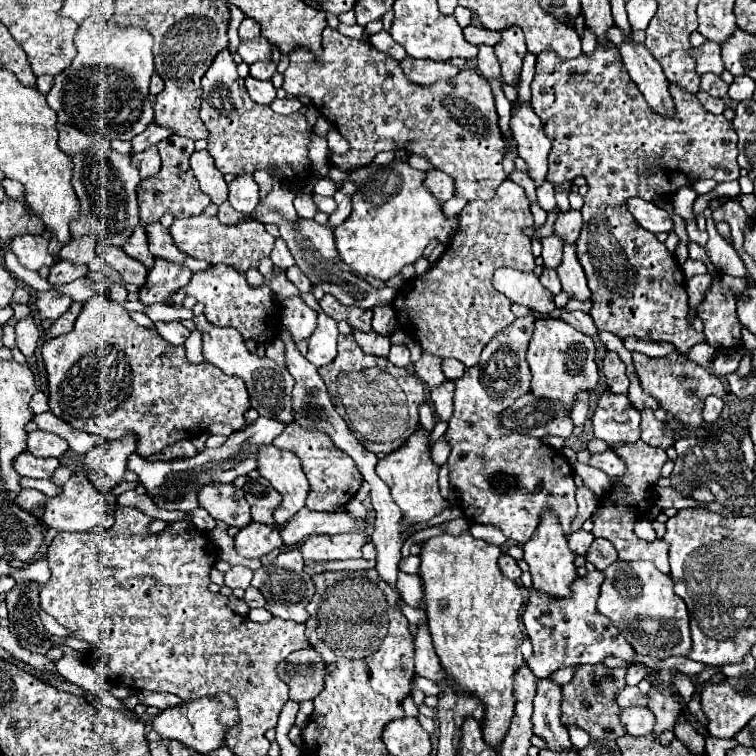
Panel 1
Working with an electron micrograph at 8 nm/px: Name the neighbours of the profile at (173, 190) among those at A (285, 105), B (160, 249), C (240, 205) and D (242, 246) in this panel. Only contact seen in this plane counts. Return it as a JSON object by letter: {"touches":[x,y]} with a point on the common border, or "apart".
{"A":"apart","B":{"touches":[148,222]},"C":"apart","D":{"touches":[195,215]}}

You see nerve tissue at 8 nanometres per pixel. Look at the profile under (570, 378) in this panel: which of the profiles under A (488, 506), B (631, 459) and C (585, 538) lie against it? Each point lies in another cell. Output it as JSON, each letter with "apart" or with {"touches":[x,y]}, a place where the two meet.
{"A":{"touches":[526,354]},"B":"apart","C":"apart"}

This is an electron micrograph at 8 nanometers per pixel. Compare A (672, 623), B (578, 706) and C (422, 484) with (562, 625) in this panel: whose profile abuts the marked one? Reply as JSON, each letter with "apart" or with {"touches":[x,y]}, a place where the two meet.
{"A":{"touches":[610,619]},"B":{"touches":[589,663]},"C":"apart"}

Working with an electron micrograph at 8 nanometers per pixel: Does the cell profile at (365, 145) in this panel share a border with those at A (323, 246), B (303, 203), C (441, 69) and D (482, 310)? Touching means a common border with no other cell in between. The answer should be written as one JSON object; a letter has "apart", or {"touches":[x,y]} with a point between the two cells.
{"A":"apart","B":"apart","C":{"touches":[419,83]},"D":{"touches":[491,197]}}

